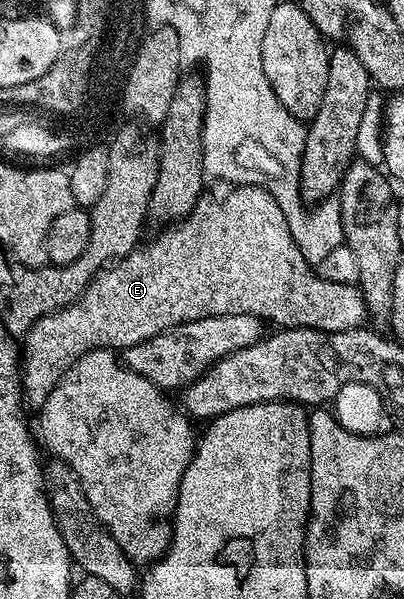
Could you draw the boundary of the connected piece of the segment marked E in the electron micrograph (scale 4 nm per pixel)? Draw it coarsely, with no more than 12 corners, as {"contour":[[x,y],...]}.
{"contour":[[254,184],[184,220],[33,323],[21,399],[71,365],[199,318],[366,323]]}

